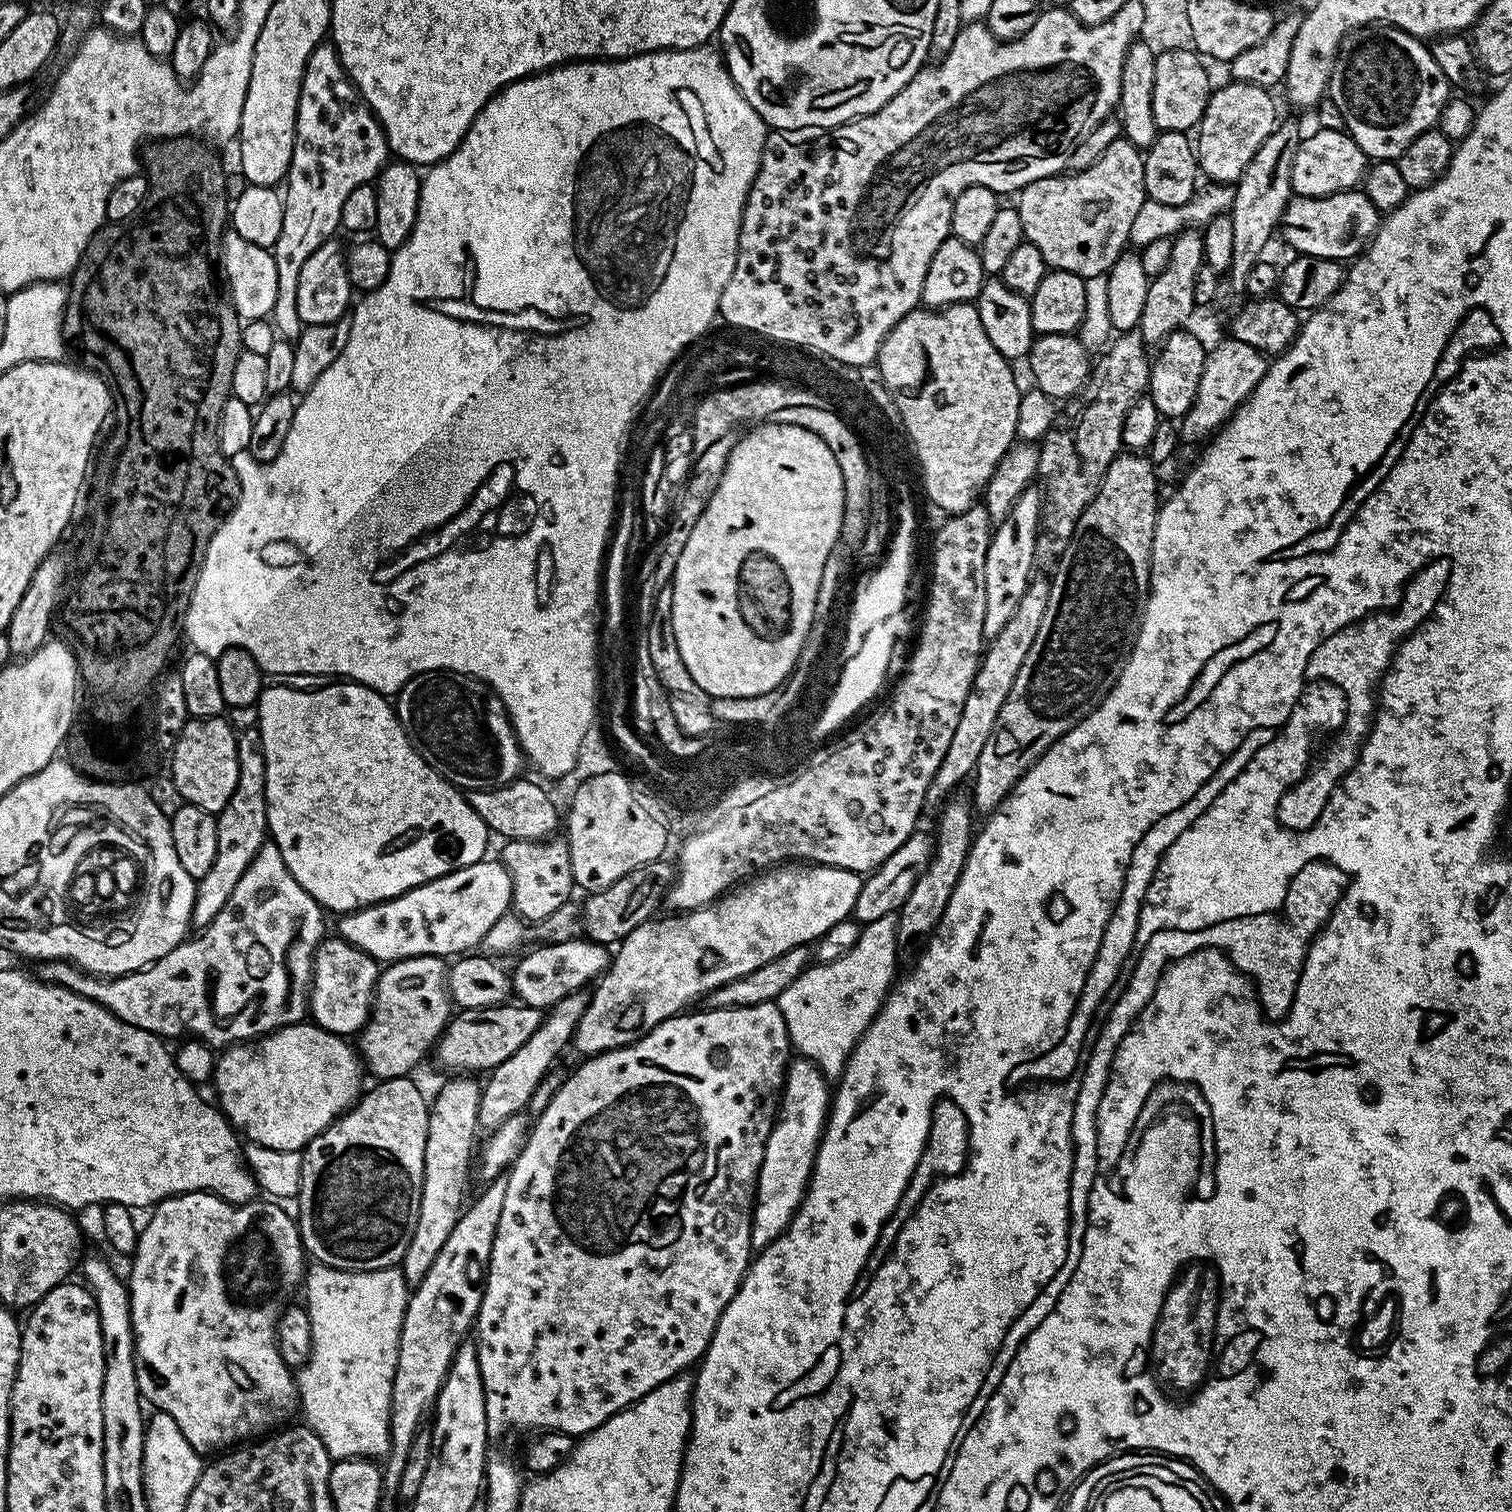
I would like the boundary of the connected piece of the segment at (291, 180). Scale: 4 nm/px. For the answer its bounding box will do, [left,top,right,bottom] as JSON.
[270,42,390,342]

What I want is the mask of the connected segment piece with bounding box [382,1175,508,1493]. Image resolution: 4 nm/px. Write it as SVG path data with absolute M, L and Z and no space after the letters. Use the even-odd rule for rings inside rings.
M503 1175L483 1185L484 1193L461 1211L458 1226L454 1226L450 1238L446 1238L438 1258L434 1258L434 1266L426 1270L426 1278L411 1289L404 1311L398 1362L392 1383L390 1451L386 1457L388 1468L386 1464L382 1472L384 1490L399 1493L402 1470L406 1466L410 1446L417 1432L421 1431L423 1424L420 1423L424 1419L427 1421L435 1409L436 1399L450 1370L450 1362L458 1346L465 1343L467 1336L464 1335L473 1331L484 1297L484 1281L490 1250L494 1246L494 1234L498 1230L498 1218L502 1218L507 1181L507 1175Z

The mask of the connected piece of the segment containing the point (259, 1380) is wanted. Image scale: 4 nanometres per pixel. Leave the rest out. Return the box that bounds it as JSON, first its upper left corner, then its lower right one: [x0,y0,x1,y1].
[126,1192,306,1454]

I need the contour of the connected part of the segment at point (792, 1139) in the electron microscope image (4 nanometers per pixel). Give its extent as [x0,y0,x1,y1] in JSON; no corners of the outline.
[752,1058,830,1250]

